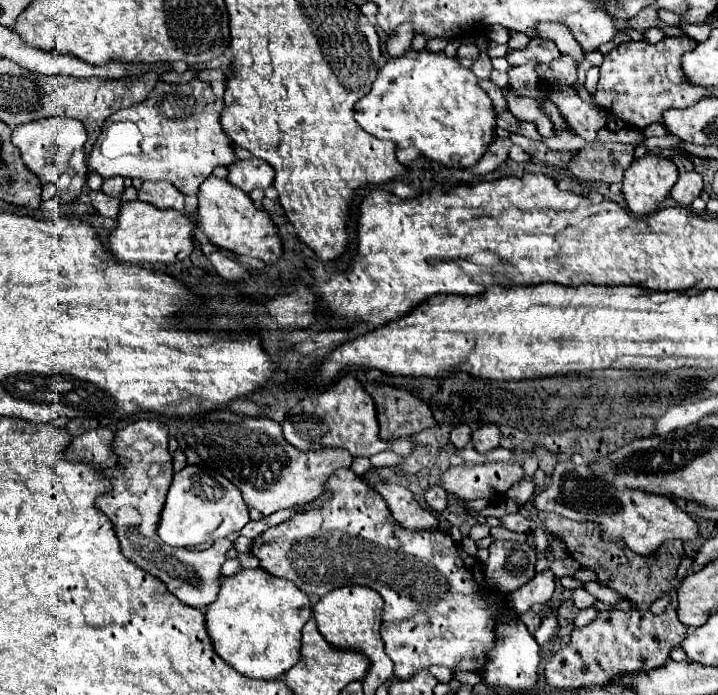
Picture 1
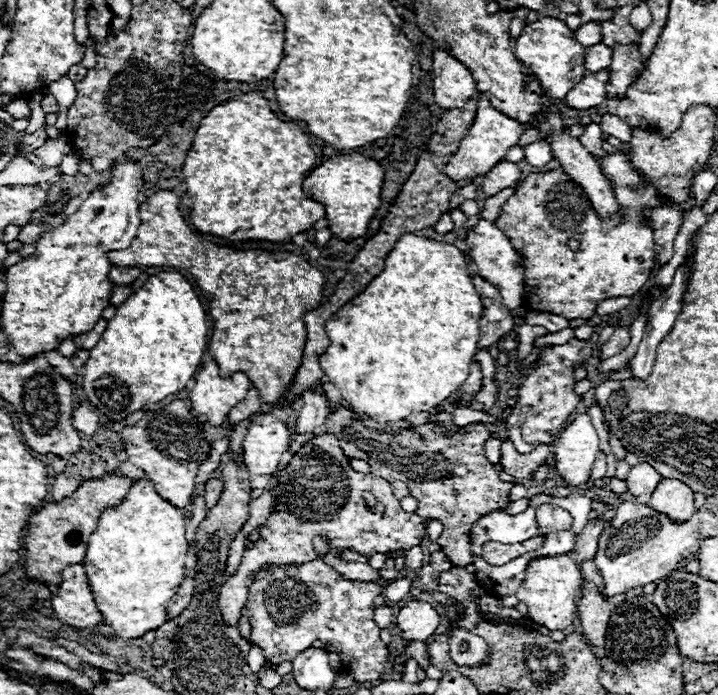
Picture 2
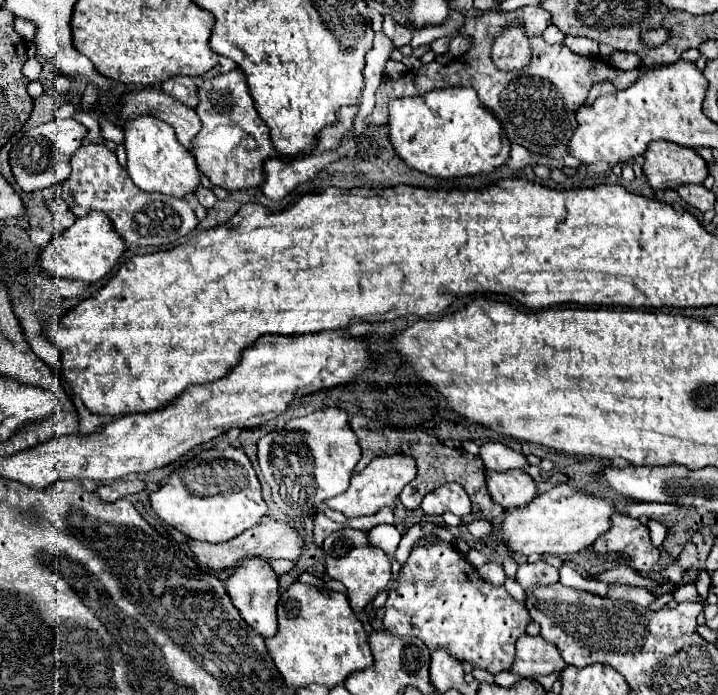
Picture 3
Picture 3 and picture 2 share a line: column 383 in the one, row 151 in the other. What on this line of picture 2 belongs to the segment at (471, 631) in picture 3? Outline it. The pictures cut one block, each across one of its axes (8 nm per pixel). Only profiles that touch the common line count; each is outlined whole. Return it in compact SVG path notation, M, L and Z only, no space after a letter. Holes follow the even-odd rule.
M622 150L616 154L610 154L608 158L600 160L604 166L604 172L608 174L608 180L614 184L614 194L622 206L622 214L614 218L600 220L596 212L592 210L590 200L584 196L582 188L574 184L562 170L548 170L548 172L532 172L524 182L518 184L516 194L502 206L502 214L498 216L494 224L508 234L510 244L514 250L522 256L522 268L524 268L524 306L534 312L548 312L562 316L566 320L574 318L592 318L596 312L596 306L606 298L618 298L618 296L636 296L652 278L654 274L654 240L652 240L652 228L642 224L642 208L656 208L660 206L658 192L648 186L632 168L628 158ZM574 238L580 242L580 250L572 252L566 242Z

